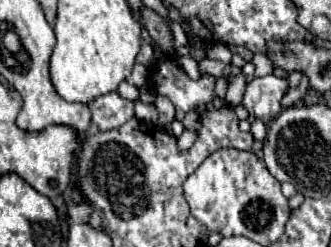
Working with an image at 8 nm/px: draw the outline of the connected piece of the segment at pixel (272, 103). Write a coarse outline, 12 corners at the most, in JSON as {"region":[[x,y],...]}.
{"region":[[284,77],[248,83],[242,105],[268,123],[290,89]]}

